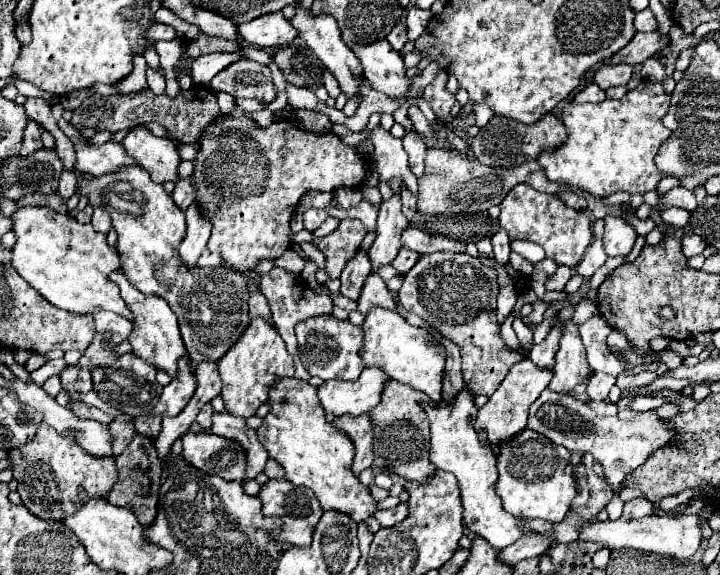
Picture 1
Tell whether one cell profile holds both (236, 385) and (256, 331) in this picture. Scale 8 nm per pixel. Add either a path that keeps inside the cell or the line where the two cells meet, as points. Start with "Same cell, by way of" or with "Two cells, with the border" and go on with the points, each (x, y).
Same cell, by way of (247, 360)

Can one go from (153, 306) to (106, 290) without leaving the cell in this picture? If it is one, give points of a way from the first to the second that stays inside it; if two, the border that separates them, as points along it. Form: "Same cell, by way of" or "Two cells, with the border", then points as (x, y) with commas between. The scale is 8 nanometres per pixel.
Two cells, with the border (121, 270), (113, 272), (109, 278), (120, 288), (122, 299), (126, 302), (126, 307), (132, 312), (133, 319), (131, 320)

